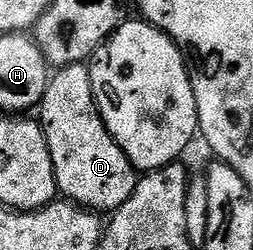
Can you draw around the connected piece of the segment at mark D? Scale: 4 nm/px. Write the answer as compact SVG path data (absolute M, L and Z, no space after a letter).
M87 65L65 66L51 75L46 96L38 107L38 121L54 160L57 191L67 201L93 212L115 212L130 200L138 171L130 164L126 152L118 148L98 112Z

